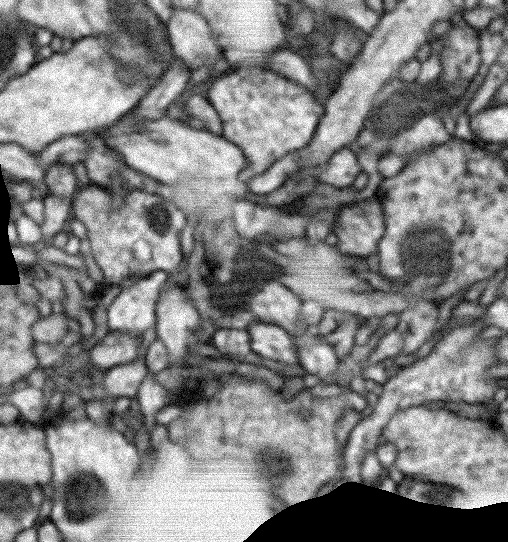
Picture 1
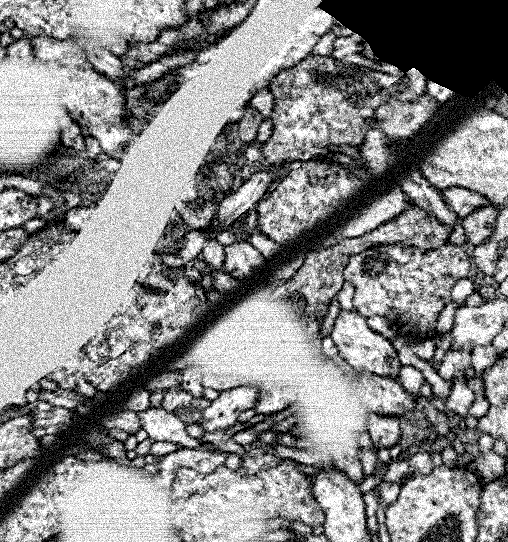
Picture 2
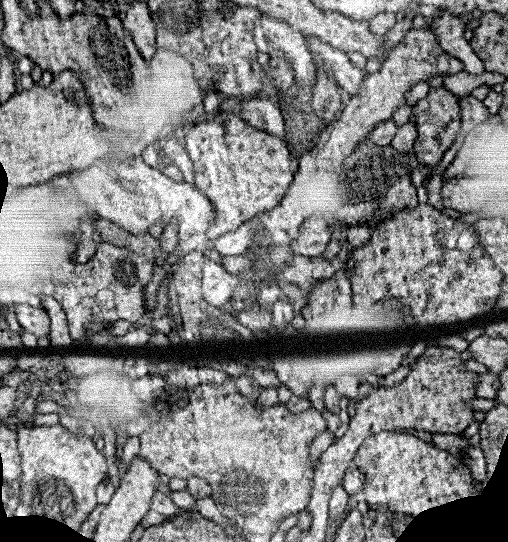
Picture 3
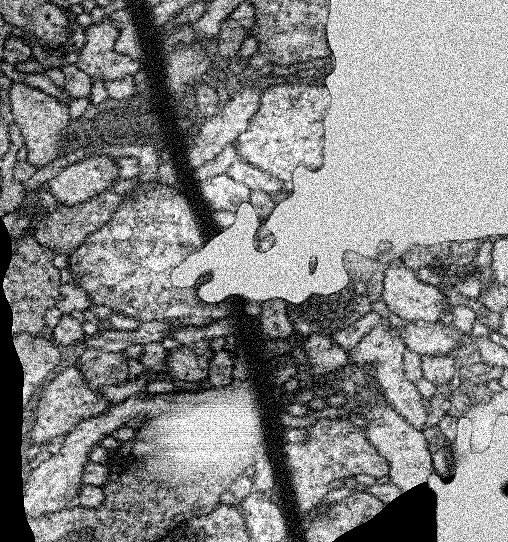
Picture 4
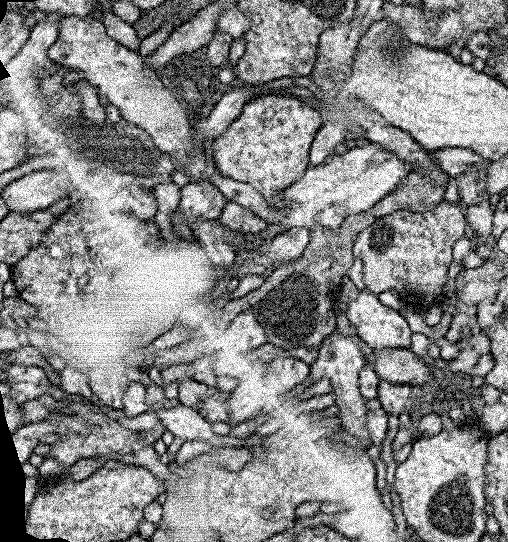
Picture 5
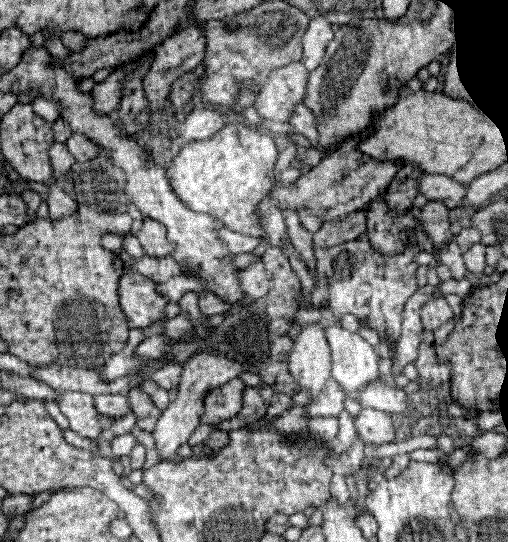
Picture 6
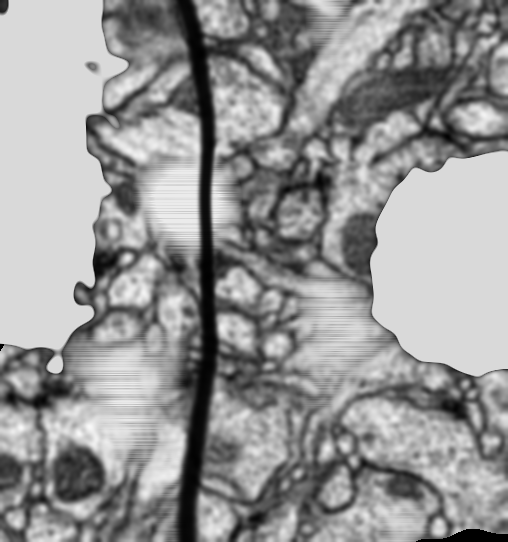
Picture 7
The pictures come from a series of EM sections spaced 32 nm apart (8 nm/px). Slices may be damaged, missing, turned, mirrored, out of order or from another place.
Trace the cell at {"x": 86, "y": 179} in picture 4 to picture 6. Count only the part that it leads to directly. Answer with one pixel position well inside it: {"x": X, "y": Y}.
{"x": 7, "y": 211}

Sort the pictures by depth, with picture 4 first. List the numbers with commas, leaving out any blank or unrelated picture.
4, 2, 5, 7, 1, 3, 6

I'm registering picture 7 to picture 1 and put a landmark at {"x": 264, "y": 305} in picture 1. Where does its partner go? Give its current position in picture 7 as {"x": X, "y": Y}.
{"x": 225, "y": 290}

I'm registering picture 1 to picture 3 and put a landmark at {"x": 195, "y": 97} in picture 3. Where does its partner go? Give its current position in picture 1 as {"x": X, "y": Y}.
{"x": 216, "y": 54}

